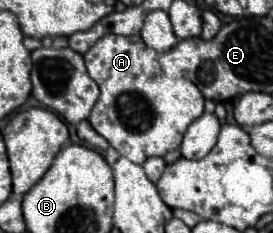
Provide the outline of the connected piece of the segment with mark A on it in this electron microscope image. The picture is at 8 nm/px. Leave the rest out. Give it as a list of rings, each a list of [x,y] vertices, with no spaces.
[[[106,34],[84,54],[84,62],[90,78],[100,88],[90,124],[134,164],[144,164],[150,156],[164,156],[176,150],[188,124],[204,112],[200,90],[186,78],[168,78],[160,68],[158,52],[146,46],[140,36]]]

